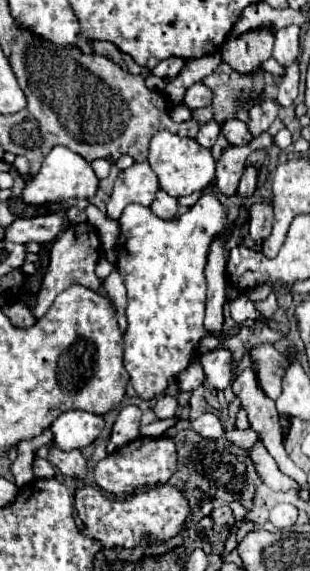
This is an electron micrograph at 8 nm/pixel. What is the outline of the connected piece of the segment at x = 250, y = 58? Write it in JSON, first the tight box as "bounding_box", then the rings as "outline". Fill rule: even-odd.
{"bounding_box":[221,28,273,74],"outline":[[[255,28],[249,30],[235,40],[229,40],[221,48],[221,56],[231,68],[237,72],[249,74],[261,66],[263,60],[271,56],[273,50],[273,30],[271,28]]]}

